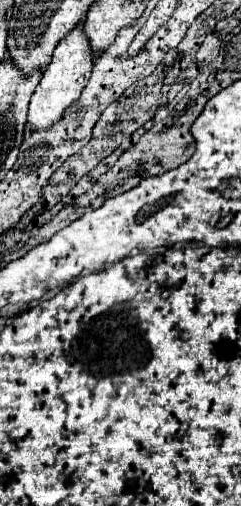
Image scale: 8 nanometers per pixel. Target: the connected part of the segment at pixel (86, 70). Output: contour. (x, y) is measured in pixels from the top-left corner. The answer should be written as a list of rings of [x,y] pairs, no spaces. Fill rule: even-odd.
[[[81,24],[75,26],[75,30],[71,30],[71,34],[67,34],[55,48],[53,52],[53,60],[51,64],[45,68],[43,78],[35,90],[35,94],[31,96],[31,104],[29,104],[29,130],[39,130],[39,128],[49,128],[51,124],[55,124],[61,114],[79,98],[79,94],[83,92],[85,84],[91,78],[91,70],[93,70],[93,50],[89,46],[89,38],[85,38],[85,30],[81,30]]]

